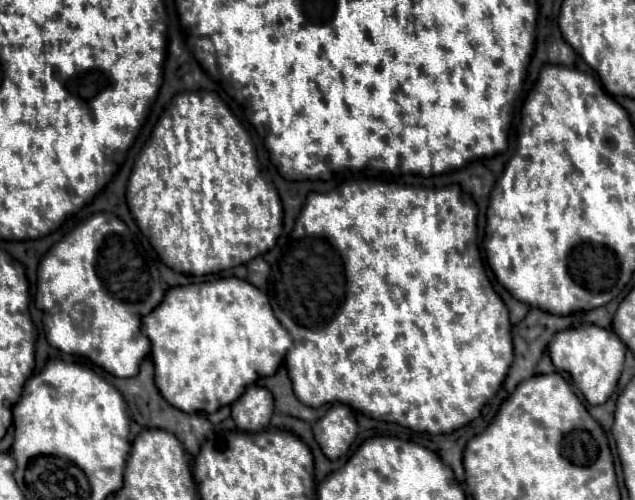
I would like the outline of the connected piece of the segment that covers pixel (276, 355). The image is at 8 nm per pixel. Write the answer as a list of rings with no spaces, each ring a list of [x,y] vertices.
[[[238,277],[168,289],[160,307],[144,315],[142,331],[152,343],[152,361],[156,367],[156,387],[160,389],[160,395],[184,413],[208,415],[234,403],[248,383],[254,383],[258,377],[274,375],[292,345],[292,337],[272,313],[266,293]]]

